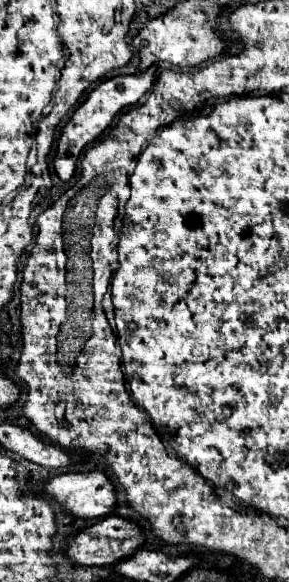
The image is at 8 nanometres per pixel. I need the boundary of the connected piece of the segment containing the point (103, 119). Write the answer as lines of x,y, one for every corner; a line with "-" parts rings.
151,66
144,74
132,74
132,75
118,75
110,80
104,80
100,82
96,88
100,90
92,90
86,98
86,102
72,114
72,118
68,120
68,126
62,128
60,132
60,140
58,140
58,154
54,158
54,170
56,174
60,176
60,180
70,180
72,174
74,174
74,168
76,168
76,160
78,160
78,154
82,152
82,148
90,142
94,142
112,122
112,118
116,116
116,112
120,112
124,106
130,106
130,104
136,104
138,100
146,92
152,89
155,72
157,66

